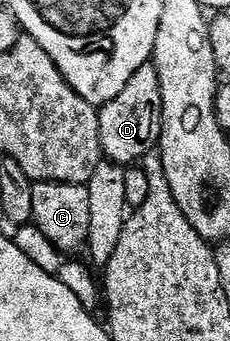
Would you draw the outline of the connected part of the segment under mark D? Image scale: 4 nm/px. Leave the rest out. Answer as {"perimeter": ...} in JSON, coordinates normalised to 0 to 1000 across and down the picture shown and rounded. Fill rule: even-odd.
{"perimeter":[[[661,182],[630,185],[552,238],[535,273],[430,326],[430,402],[452,463],[522,484],[596,484],[687,428],[709,343],[709,282],[691,214]]]}

